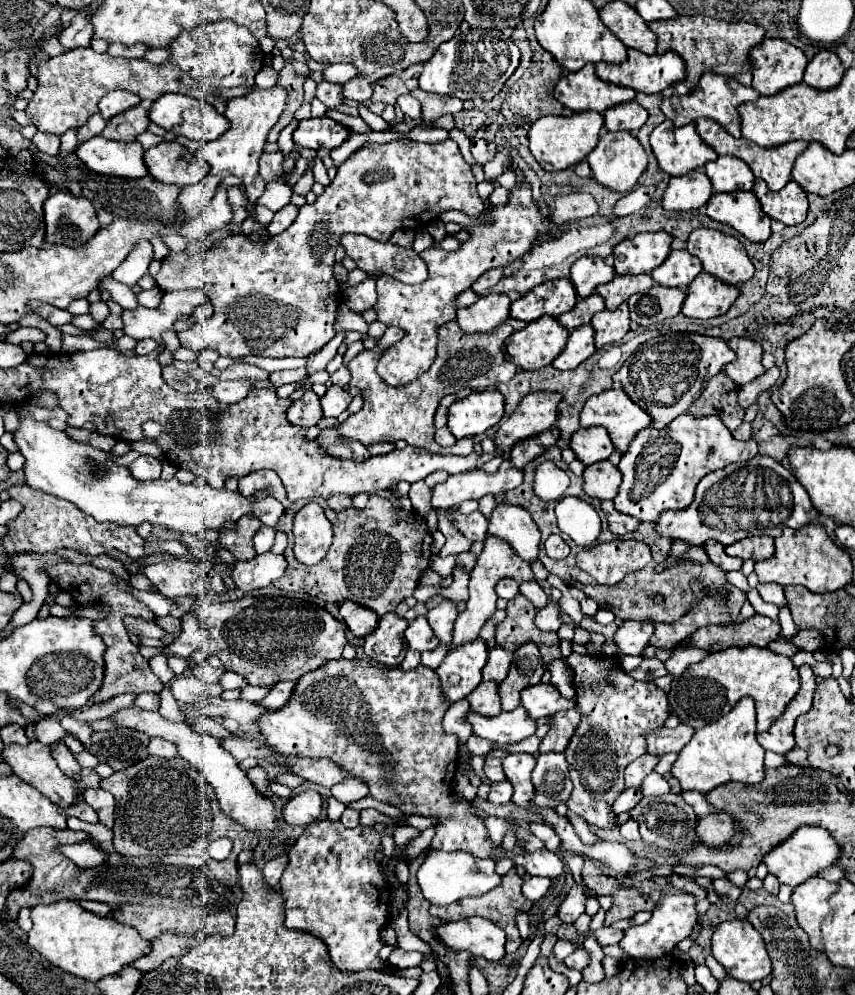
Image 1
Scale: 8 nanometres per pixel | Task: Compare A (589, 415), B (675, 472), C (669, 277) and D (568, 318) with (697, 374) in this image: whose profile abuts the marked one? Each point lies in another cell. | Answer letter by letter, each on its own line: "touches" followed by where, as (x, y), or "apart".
A: touches (635, 403)
B: touches (669, 423)
C: apart
D: apart

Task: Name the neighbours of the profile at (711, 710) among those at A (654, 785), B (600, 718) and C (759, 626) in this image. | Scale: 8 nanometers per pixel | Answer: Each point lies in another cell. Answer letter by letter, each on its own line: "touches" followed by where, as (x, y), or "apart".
A: apart
B: touches (668, 701)
C: touches (738, 647)

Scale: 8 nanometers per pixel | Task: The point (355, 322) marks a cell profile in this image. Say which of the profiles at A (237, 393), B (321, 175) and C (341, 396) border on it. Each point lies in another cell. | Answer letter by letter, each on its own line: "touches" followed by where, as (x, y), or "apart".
A: apart
B: apart
C: apart

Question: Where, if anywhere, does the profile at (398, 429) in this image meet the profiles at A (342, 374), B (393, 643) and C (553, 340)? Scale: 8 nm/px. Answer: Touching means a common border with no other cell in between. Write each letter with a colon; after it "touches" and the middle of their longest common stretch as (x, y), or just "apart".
A: touches (350, 373)
B: apart
C: touches (506, 353)

